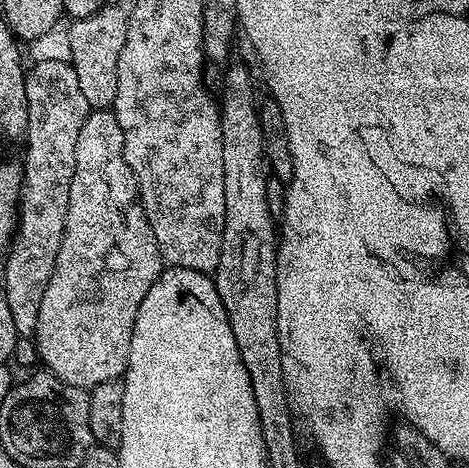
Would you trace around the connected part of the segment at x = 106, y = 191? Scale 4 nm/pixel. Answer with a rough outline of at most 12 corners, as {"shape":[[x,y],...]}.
{"shape":[[111,108],[78,135],[43,368],[123,378],[160,248]]}

